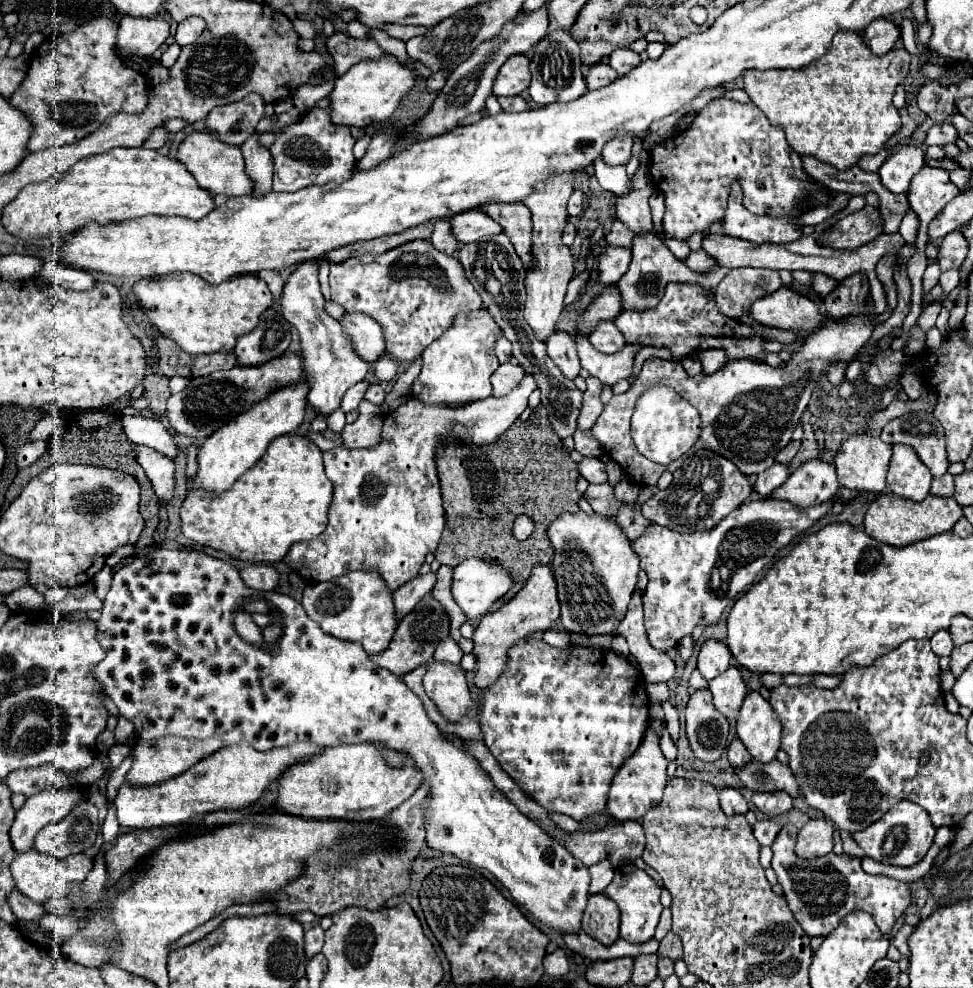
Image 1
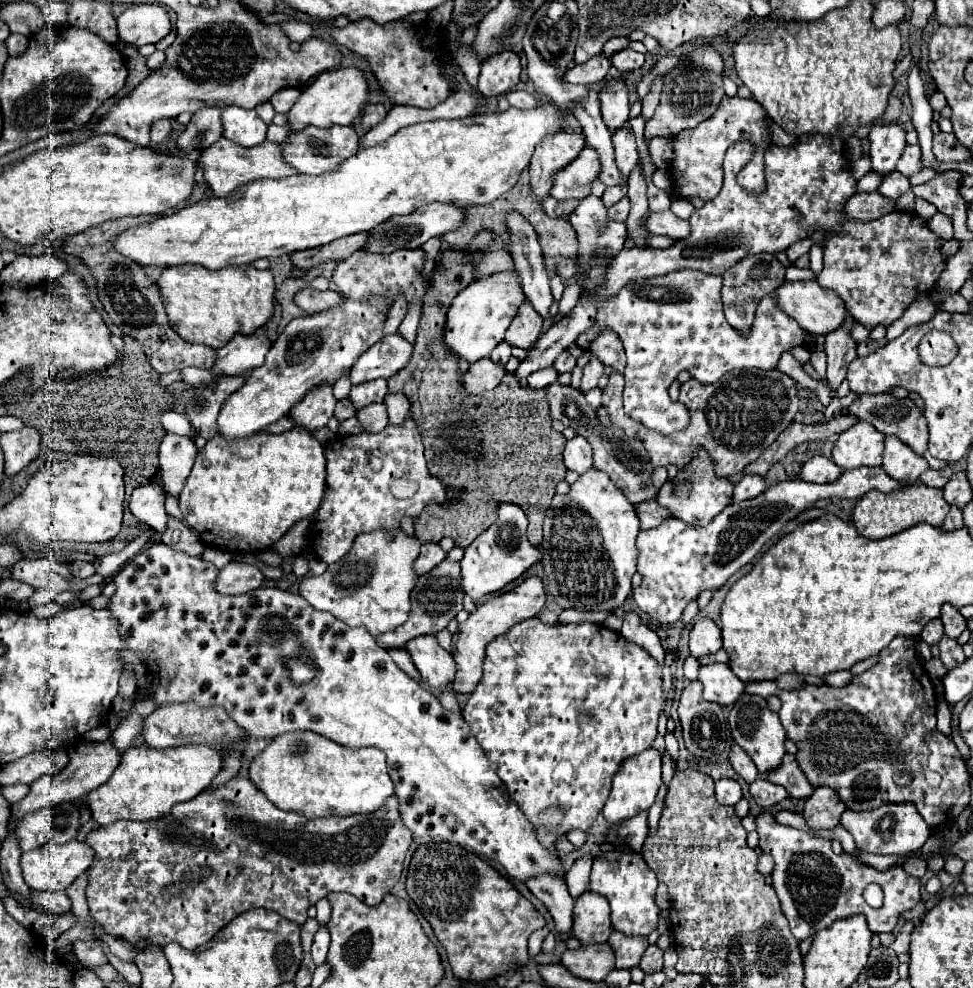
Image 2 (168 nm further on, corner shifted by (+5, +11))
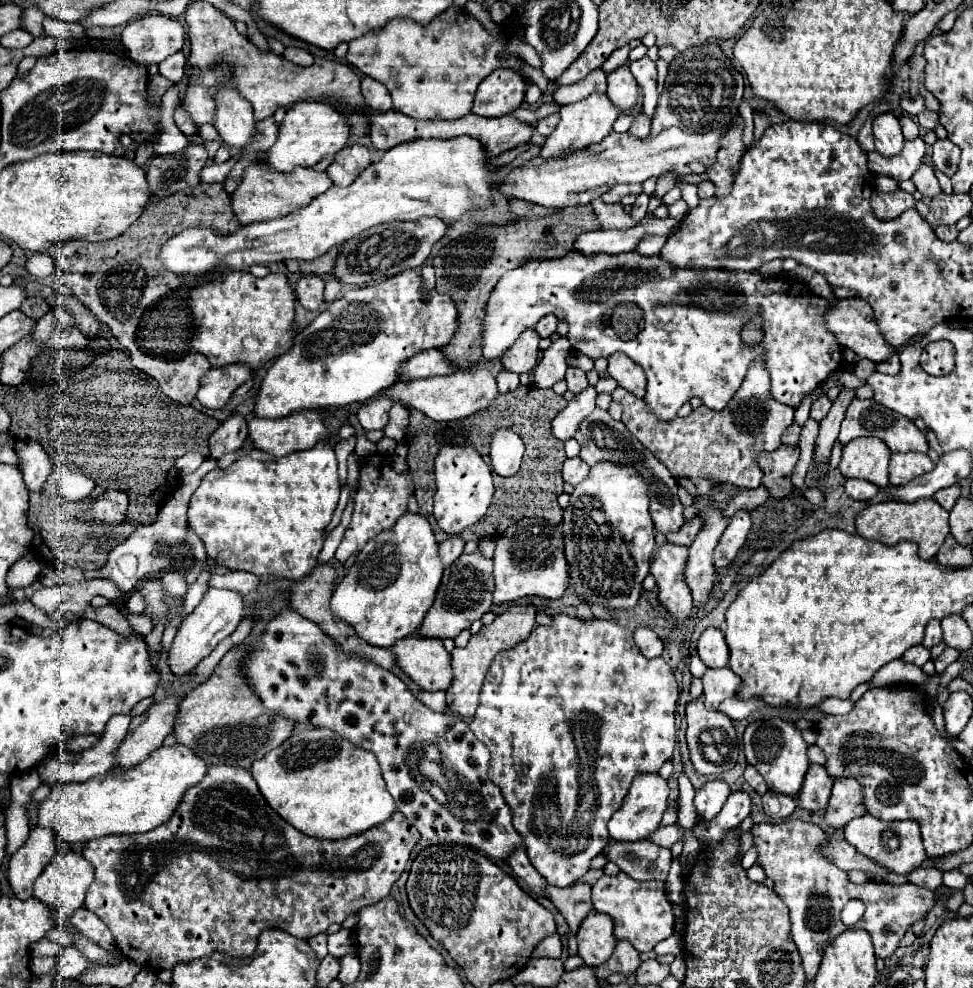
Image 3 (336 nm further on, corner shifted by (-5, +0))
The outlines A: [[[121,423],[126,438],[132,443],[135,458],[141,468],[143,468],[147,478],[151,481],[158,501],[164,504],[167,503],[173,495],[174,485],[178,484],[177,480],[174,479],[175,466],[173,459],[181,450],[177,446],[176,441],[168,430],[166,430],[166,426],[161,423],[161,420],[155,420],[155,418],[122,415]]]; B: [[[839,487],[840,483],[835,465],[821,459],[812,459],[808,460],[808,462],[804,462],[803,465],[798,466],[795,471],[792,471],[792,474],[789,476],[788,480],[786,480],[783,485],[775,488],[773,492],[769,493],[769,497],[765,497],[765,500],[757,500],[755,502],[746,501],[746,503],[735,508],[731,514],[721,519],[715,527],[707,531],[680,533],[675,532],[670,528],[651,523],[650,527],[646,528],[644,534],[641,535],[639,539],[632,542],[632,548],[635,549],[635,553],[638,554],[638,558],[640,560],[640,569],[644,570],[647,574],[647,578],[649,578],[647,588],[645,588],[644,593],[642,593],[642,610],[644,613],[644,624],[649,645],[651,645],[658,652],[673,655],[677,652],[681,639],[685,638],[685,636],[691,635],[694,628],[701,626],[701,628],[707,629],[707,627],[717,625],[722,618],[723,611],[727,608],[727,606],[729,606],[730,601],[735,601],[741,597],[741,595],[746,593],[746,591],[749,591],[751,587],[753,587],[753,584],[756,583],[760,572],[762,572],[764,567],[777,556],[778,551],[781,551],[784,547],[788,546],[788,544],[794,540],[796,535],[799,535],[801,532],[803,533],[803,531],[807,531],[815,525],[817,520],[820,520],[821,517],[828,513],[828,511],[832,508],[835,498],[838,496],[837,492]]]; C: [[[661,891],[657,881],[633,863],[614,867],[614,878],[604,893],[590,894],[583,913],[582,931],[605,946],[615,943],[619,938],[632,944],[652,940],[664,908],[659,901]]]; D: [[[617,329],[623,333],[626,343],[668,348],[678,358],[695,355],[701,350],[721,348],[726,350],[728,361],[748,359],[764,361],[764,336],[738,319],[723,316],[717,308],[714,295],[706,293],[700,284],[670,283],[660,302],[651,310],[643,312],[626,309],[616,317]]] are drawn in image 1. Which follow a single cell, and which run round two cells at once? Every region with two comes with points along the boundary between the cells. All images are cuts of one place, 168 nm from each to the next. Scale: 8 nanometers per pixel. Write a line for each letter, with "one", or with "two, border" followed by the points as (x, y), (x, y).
A: two, border (132, 443), (143, 443), (161, 451), (172, 460)
B: two, border (767, 497), (786, 500), (796, 507), (804, 508), (813, 507), (832, 498), (834, 499)
C: two, border (603, 893), (618, 907), (620, 937)
D: one

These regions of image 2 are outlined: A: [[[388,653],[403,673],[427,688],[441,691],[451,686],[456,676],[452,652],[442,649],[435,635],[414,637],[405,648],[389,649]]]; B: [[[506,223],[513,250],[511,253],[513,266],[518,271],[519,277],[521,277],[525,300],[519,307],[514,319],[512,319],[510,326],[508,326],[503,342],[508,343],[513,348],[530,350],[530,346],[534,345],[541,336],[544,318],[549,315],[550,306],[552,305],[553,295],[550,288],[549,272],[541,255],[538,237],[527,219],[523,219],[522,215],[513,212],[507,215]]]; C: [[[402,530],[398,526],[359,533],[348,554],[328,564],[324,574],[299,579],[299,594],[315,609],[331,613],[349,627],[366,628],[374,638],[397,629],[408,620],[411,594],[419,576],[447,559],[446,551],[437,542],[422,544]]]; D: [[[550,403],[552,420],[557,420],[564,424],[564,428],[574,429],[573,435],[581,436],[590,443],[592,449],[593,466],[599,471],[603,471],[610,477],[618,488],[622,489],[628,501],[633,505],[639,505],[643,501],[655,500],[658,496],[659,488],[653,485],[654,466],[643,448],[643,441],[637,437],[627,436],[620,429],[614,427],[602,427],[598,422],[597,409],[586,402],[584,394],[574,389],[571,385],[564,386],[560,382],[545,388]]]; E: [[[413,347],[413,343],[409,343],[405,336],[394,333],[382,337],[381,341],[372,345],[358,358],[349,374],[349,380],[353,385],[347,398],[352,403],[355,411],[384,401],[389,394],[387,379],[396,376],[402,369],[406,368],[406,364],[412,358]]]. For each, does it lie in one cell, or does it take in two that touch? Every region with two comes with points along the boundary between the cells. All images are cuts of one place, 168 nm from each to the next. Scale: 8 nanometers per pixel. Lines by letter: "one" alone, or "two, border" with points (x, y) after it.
A: two, border (405, 647), (420, 675), (421, 681)
B: two, border (525, 299), (534, 309), (543, 318)
C: two, border (423, 544), (420, 547), (419, 555), (413, 562), (413, 568), (419, 575)
D: one
E: two, border (386, 380), (374, 378), (357, 382), (353, 385)

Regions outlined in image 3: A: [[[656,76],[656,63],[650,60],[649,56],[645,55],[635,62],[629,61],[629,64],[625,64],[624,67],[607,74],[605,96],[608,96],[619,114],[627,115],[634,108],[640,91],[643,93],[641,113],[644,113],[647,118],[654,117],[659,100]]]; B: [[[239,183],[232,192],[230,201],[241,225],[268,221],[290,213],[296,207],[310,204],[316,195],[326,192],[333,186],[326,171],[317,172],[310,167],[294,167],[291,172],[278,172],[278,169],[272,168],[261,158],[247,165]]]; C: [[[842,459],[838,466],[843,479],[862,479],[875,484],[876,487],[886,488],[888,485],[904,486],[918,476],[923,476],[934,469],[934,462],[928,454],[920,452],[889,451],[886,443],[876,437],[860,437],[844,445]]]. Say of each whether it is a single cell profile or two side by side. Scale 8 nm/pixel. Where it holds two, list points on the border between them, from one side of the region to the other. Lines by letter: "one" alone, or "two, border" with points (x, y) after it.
A: two, border (628, 64), (628, 70), (640, 90)
B: one
C: two, border (891, 453), (888, 460), (889, 484)

